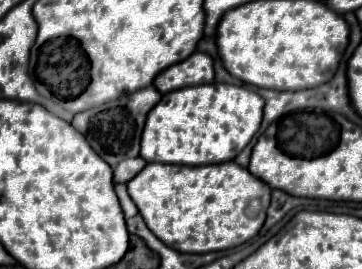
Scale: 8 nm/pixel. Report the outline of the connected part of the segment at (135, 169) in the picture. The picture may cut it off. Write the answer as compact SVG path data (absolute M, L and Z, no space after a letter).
M128 158L128 160L122 160L116 168L114 168L114 182L120 184L120 182L130 182L142 168L146 166L146 160L142 158Z

